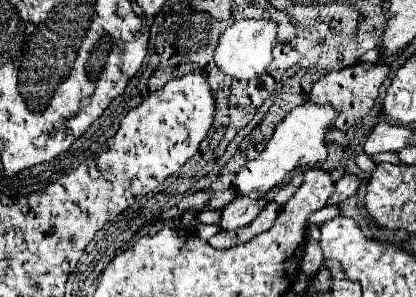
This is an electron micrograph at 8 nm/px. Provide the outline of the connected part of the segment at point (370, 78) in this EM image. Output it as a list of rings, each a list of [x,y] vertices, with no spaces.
[[[360,62],[360,64],[348,66],[348,68],[330,72],[326,76],[322,76],[318,82],[314,82],[308,100],[316,102],[316,104],[326,104],[328,102],[328,104],[336,106],[336,110],[340,110],[340,118],[336,118],[336,126],[334,128],[340,128],[340,130],[354,128],[374,108],[374,102],[378,98],[378,88],[386,80],[388,70],[390,70],[390,66],[386,62],[376,62],[376,64]]]

